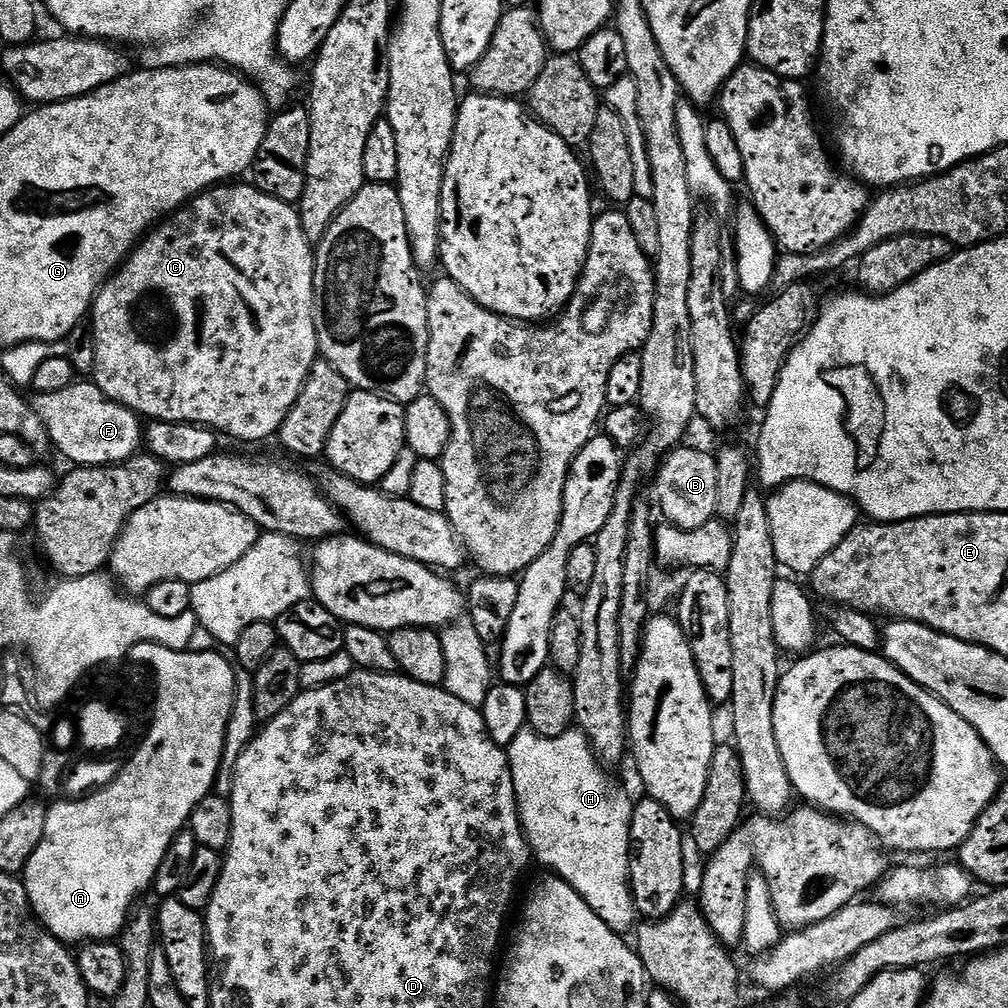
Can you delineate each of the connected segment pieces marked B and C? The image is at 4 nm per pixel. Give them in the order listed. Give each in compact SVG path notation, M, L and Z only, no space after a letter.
M677 447L675 450L663 457L662 463L655 473L656 492L654 491L654 500L658 505L658 512L661 517L664 516L669 525L673 528L682 530L698 530L698 526L706 526L706 522L717 519L716 507L718 506L718 466L716 457L710 451L703 452L700 448Z
M225 182L215 188L209 188L208 191L200 193L198 196L192 197L183 208L167 217L159 226L153 227L137 243L134 251L125 259L119 271L97 292L95 301L90 309L92 333L96 336L96 371L94 373L94 383L102 390L102 394L106 394L106 398L110 398L114 402L126 406L131 412L135 412L141 417L147 418L149 421L190 422L191 424L201 424L207 428L214 428L217 433L223 435L225 432L226 435L233 436L236 440L268 440L271 436L273 439L279 433L282 422L290 414L294 402L298 402L300 392L304 388L304 383L308 381L310 370L316 365L317 359L320 356L320 343L318 342L318 334L316 333L316 287L314 286L316 254L313 241L308 240L302 230L300 213L293 205L282 202L278 198L270 198L270 194L258 190L251 183L240 183L244 182Z

